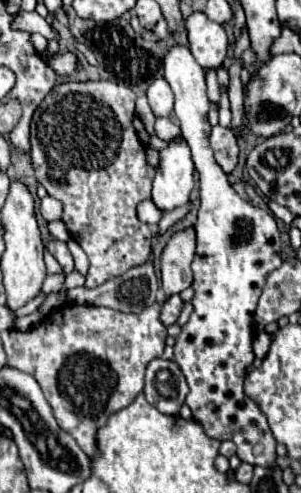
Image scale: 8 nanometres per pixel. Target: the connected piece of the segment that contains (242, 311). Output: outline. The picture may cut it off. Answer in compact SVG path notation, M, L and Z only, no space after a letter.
M173 46L165 52L163 56L163 68L165 68L165 80L171 84L173 92L175 92L175 116L179 120L179 126L181 126L181 132L183 132L183 138L187 140L187 146L191 148L191 154L193 154L193 162L195 162L195 168L199 170L199 192L201 192L201 208L199 208L199 214L197 214L197 222L195 222L195 234L197 234L197 252L195 252L195 258L193 258L193 264L191 264L191 270L193 270L193 288L195 288L195 296L193 296L193 314L189 318L189 322L183 326L181 334L177 336L177 342L175 342L175 362L181 366L185 378L187 378L187 384L189 384L189 394L187 394L187 406L191 408L193 412L193 418L197 422L203 424L207 436L213 436L217 440L233 440L237 444L237 456L241 458L241 462L247 462L251 466L257 466L257 464L265 464L265 466L275 466L275 438L273 434L269 432L269 424L263 416L263 412L257 408L257 404L253 404L253 400L249 400L245 394L243 394L243 380L245 380L245 368L253 362L255 354L253 354L253 310L257 308L257 302L259 302L259 296L261 296L261 290L265 286L265 278L269 272L273 272L275 268L279 268L283 264L283 258L281 258L281 240L279 240L279 230L277 230L277 224L275 224L275 218L261 210L261 208L255 208L253 204L245 202L229 184L227 180L227 174L221 170L221 166L215 162L213 158L213 150L209 146L209 132L211 132L211 124L207 122L207 112L209 112L209 100L207 100L207 94L205 94L205 70L197 64L197 60L193 58L191 50L187 46Z

